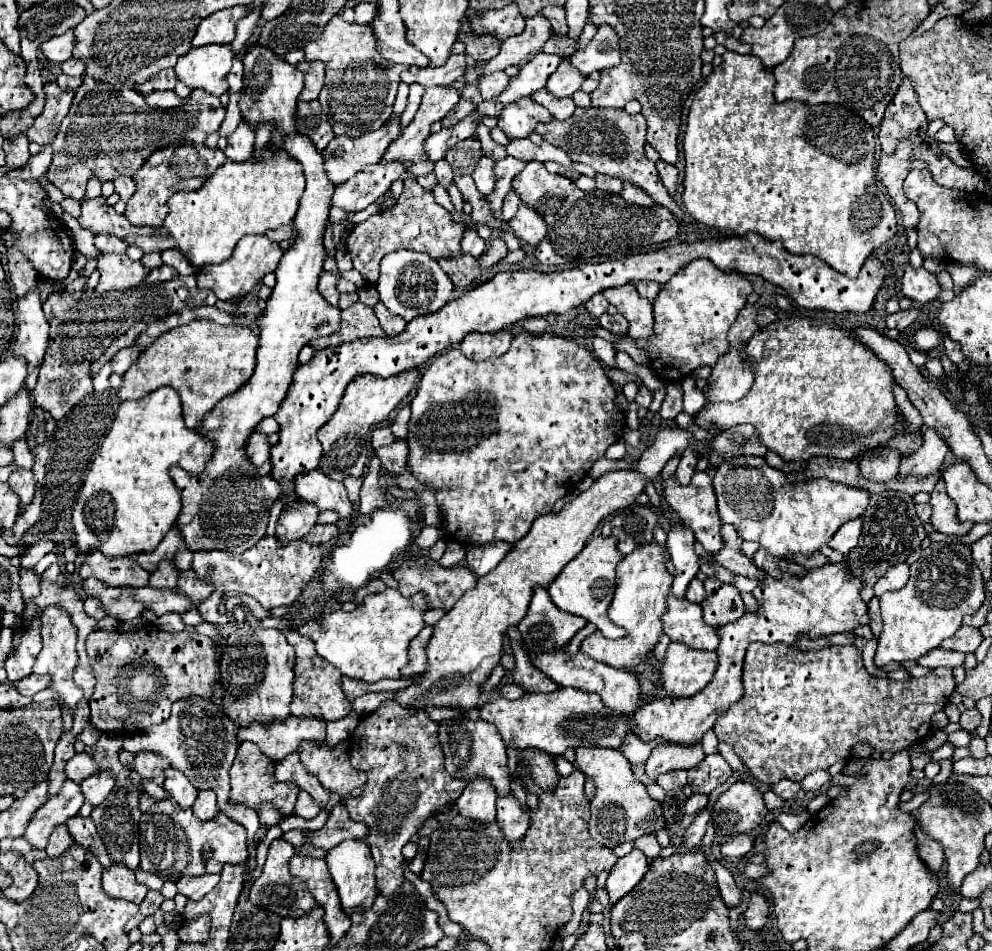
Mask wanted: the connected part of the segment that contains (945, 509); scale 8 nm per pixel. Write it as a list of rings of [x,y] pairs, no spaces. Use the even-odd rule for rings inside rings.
[[[940,478],[930,494],[930,506],[932,506],[932,518],[930,524],[934,526],[934,530],[948,534],[948,536],[964,536],[970,532],[970,528],[974,524],[958,524],[956,518],[956,504],[954,500],[946,494],[946,486],[944,480]]]

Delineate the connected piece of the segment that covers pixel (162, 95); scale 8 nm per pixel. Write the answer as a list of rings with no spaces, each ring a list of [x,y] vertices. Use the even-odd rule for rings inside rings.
[[[172,90],[170,92],[150,92],[144,96],[144,100],[152,108],[172,108],[172,106],[186,102],[186,100],[180,100]]]

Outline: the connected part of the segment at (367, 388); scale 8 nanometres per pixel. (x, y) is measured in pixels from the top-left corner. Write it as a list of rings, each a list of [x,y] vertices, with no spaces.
[[[418,370],[402,372],[390,378],[376,378],[376,376],[356,376],[346,388],[338,410],[332,418],[318,430],[318,442],[322,444],[322,460],[318,468],[338,468],[338,482],[346,478],[362,478],[366,460],[368,460],[368,438],[370,426],[388,418],[388,414],[402,402],[402,398],[414,388],[414,380]]]

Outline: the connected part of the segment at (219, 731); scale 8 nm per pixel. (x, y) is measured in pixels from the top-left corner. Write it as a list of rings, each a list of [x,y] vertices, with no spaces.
[[[196,696],[174,702],[172,714],[166,722],[158,726],[150,726],[142,732],[128,734],[124,738],[124,750],[138,754],[138,752],[154,752],[162,758],[168,758],[170,766],[178,772],[182,772],[198,790],[214,790],[220,800],[220,810],[230,816],[234,822],[242,824],[248,832],[248,862],[244,872],[244,890],[250,890],[252,886],[252,874],[256,870],[256,832],[262,828],[262,822],[258,814],[250,808],[242,806],[230,806],[230,764],[236,756],[236,726],[230,724],[230,720],[222,714],[222,710],[210,702],[210,700],[198,700]]]

